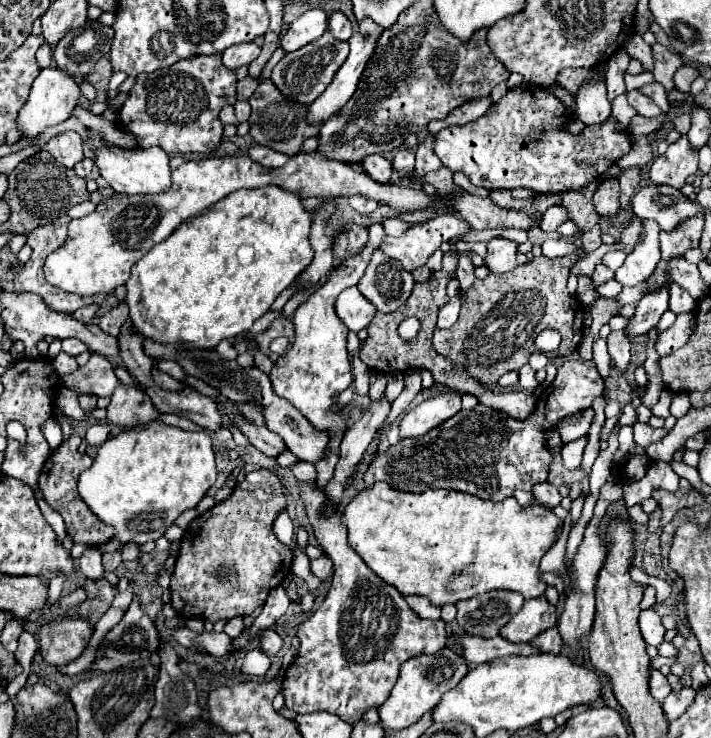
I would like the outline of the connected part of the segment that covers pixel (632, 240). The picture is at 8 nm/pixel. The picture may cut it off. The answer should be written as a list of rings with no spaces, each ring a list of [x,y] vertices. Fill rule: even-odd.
[[[636,217],[630,227],[626,227],[626,231],[622,233],[622,239],[614,245],[610,245],[610,249],[624,249],[626,253],[630,253],[636,245],[638,245],[638,239],[640,239],[640,229],[642,229],[642,221]]]

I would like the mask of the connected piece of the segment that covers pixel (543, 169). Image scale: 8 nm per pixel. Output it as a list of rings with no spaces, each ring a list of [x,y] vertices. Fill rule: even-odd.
[[[518,85],[510,89],[498,103],[494,103],[486,115],[476,121],[470,121],[462,127],[446,127],[436,135],[436,155],[452,173],[462,171],[474,185],[486,189],[516,189],[524,187],[534,193],[562,193],[568,189],[582,189],[594,179],[598,179],[612,163],[616,163],[622,155],[630,151],[630,137],[628,133],[618,131],[618,123],[610,117],[602,125],[586,125],[580,135],[570,135],[560,131],[566,123],[564,105],[548,91],[536,85]],[[544,127],[546,133],[542,141],[532,143],[528,141],[528,133],[532,129]]]

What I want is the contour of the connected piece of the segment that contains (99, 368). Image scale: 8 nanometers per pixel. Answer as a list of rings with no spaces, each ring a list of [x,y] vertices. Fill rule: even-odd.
[[[92,353],[90,361],[84,367],[78,367],[74,373],[62,375],[62,385],[74,393],[90,393],[94,397],[112,395],[114,387],[120,381],[114,375],[114,369],[106,357],[100,353]]]

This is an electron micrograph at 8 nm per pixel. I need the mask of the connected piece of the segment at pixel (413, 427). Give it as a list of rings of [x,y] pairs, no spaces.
[[[444,389],[432,393],[426,401],[410,409],[400,421],[400,437],[420,437],[428,433],[434,425],[444,423],[460,411],[462,393]]]

